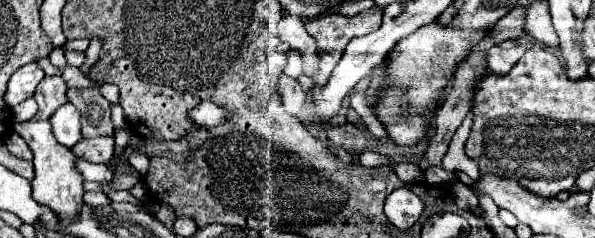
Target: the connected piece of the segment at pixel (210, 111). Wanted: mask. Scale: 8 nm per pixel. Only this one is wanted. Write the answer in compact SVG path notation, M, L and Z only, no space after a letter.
M209 100L199 102L195 108L191 108L187 112L187 118L191 122L195 122L195 126L219 126L227 120L231 120L235 116L235 112L231 112L229 108L223 108L219 104L213 104Z

